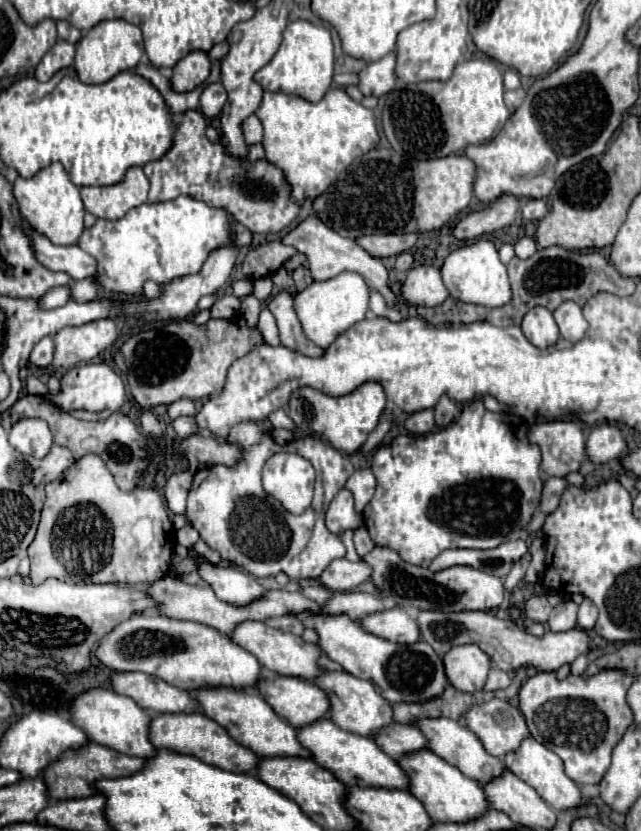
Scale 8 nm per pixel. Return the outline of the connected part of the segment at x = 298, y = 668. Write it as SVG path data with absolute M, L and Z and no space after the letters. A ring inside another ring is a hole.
M247 620L247 624L239 624L239 628L231 632L231 640L235 640L235 644L239 644L241 648L247 648L247 652L251 652L259 660L259 664L263 664L263 668L273 670L281 676L313 680L315 676L321 674L321 668L317 666L317 658L321 656L321 650L317 644L307 644L301 640L301 636L269 628L265 622Z

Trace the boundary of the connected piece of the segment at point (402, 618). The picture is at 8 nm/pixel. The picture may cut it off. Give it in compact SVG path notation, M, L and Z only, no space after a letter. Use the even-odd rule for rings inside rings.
M391 608L391 610L369 614L363 618L363 626L365 630L385 640L399 642L399 644L413 644L421 638L415 616L411 616L403 608Z

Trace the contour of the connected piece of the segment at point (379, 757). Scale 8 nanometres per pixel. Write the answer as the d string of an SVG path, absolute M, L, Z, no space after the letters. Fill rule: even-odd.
M329 718L319 720L319 724L311 724L311 728L297 728L297 740L313 754L313 760L317 764L323 764L323 768L331 768L331 772L335 772L335 776L339 776L339 780L343 780L343 784L347 786L407 790L409 778L401 772L399 764L393 758L383 754L371 738L341 730Z

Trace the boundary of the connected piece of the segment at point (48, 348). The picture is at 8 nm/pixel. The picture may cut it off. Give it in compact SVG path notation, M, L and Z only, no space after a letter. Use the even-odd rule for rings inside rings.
M43 338L43 340L39 340L37 344L35 344L35 348L31 350L31 362L35 364L35 366L49 366L51 364L51 360L53 360L53 350L55 350L55 346L53 346L53 338Z

